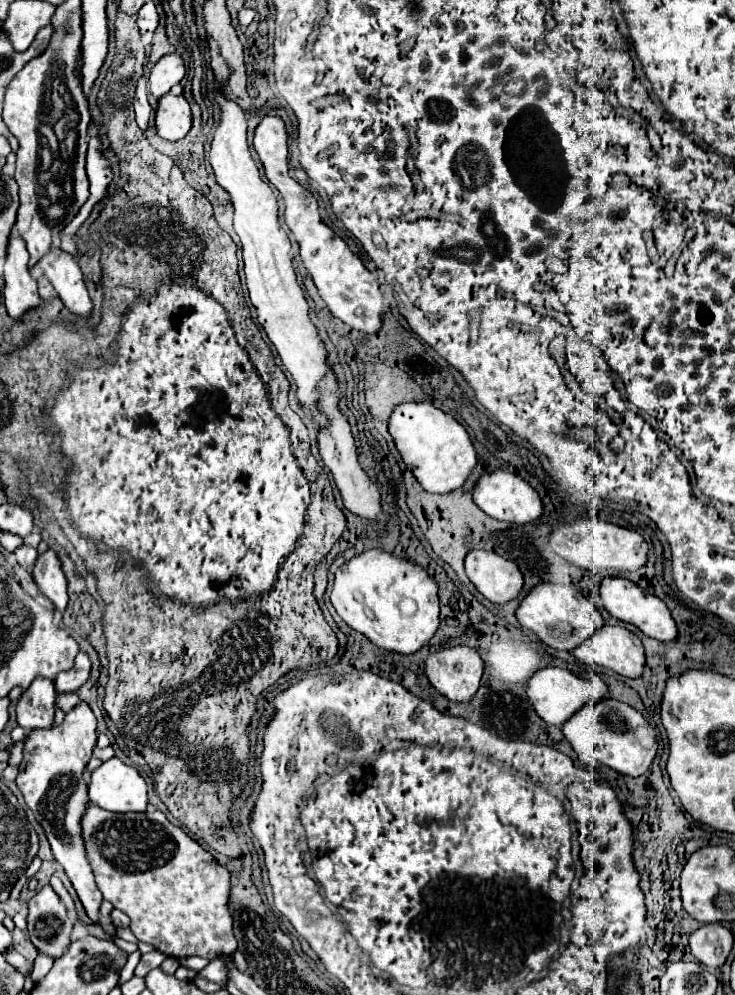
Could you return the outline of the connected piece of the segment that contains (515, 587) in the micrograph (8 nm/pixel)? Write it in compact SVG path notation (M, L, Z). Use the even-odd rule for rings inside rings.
M483 549L467 553L465 573L475 589L491 603L511 601L523 587L523 575L513 561Z

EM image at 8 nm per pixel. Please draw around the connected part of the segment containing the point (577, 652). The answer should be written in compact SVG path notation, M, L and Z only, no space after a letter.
M603 625L571 653L581 663L601 665L625 677L641 677L645 665L641 639L621 625Z

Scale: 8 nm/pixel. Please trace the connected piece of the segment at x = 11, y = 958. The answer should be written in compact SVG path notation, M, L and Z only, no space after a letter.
M10 948L4 952L6 961L13 965L16 969L19 969L25 977L29 976L32 970L32 964L27 961L21 954L19 954L14 948Z

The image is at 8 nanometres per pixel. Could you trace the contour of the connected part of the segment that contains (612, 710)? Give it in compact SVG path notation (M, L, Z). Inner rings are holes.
M605 697L603 701L597 701L597 703L591 703L591 701L585 703L579 709L579 713L575 713L573 717L569 717L567 723L563 723L561 729L565 733L565 739L571 743L573 751L577 753L579 761L587 767L607 765L623 775L639 777L649 769L657 753L655 731L649 727L645 717L631 705L615 701L611 697ZM639 729L651 731L651 733L641 737ZM649 737L651 737L651 743L649 743Z

